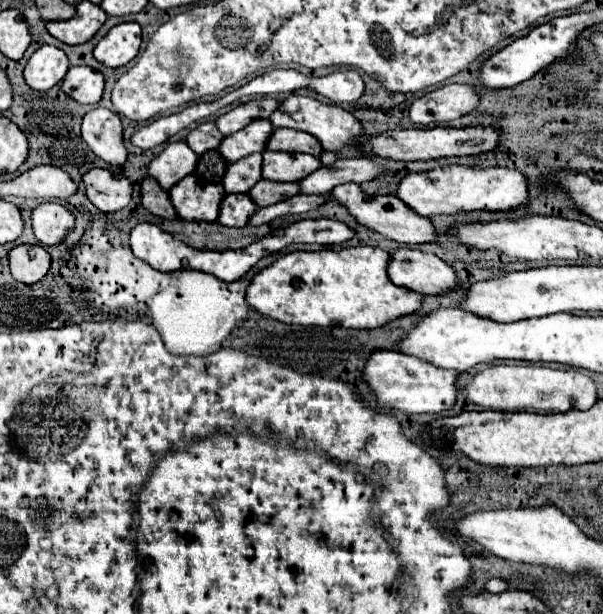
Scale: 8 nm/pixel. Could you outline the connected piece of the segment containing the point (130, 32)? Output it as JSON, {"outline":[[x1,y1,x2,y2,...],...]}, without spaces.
{"outline":[[120,23,112,27,102,41,94,47,94,59,106,67,122,67,138,55,140,49,140,25]]}

